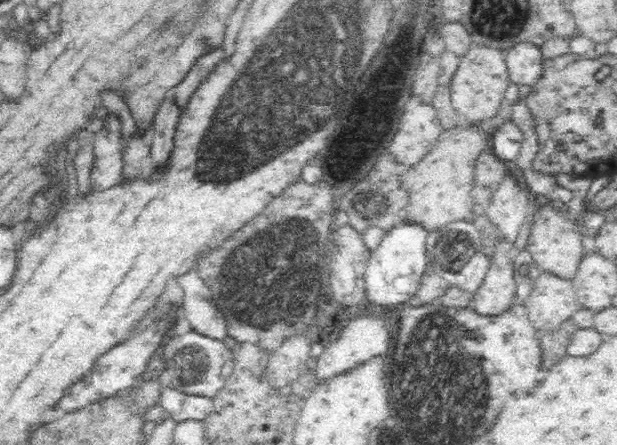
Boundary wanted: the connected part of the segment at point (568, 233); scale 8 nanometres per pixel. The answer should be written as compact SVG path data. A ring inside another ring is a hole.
M550 202L542 205L537 213L537 220L535 220L527 246L533 254L535 264L541 270L567 278L567 280L571 280L577 274L577 268L583 258L583 236L581 236L580 226L573 224L567 218L564 209L559 208L558 205Z

